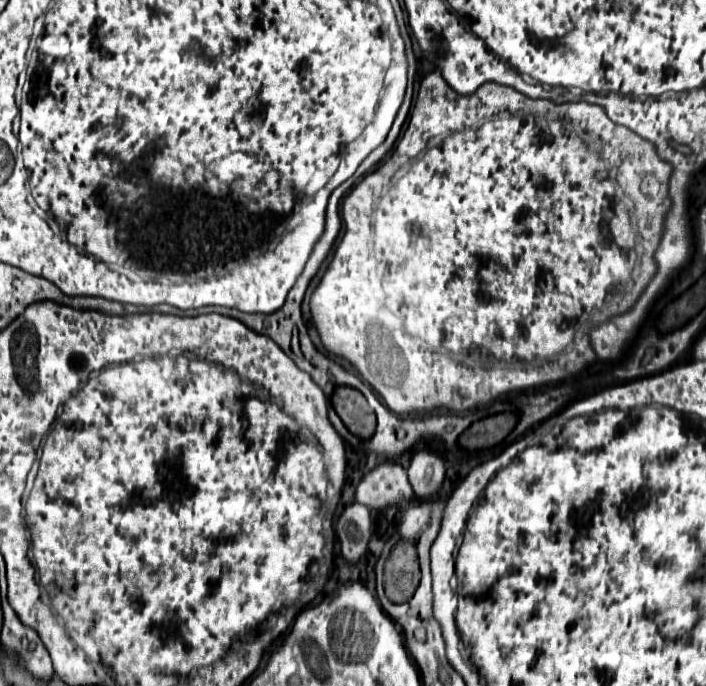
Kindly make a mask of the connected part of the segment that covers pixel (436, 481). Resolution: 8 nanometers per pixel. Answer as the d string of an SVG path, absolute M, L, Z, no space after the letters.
M419 449L411 457L407 475L415 497L419 501L429 501L443 485L445 465L437 453L431 453L429 449Z

